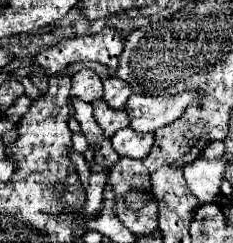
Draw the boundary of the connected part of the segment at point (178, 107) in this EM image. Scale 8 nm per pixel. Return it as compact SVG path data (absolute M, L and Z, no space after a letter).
M184 92L170 98L132 94L126 102L130 128L136 132L156 132L158 128L178 120L194 98L198 98L196 92Z

